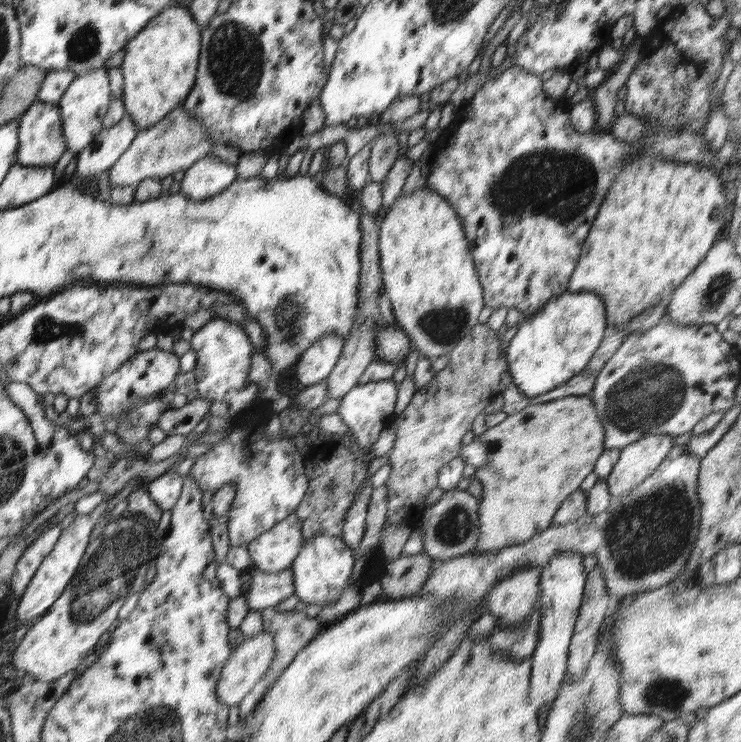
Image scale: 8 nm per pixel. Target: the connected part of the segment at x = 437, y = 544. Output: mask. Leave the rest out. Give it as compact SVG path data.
M453 489L446 491L438 502L426 507L418 527L423 532L423 552L434 559L451 559L474 550L479 537L479 504L480 500L467 491Z

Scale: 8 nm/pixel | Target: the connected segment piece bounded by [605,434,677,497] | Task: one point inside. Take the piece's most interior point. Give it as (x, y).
(637, 461)

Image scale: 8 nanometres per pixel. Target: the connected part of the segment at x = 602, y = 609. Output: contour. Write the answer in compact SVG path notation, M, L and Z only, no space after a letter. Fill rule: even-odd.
M597 566L587 574L584 598L582 599L578 618L574 625L574 632L570 639L567 658L567 676L569 681L579 681L583 677L598 642L600 625L606 613L611 609L611 604L612 600L605 588L605 574L601 567Z

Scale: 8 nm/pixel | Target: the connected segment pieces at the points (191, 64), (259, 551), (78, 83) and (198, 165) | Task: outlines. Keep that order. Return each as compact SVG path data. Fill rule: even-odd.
M183 3L162 10L128 42L126 56L119 66L123 74L121 98L126 115L139 131L158 124L183 104L192 90L201 52L201 29Z
M292 514L247 544L252 568L265 573L290 569L303 545L302 522Z
M99 68L75 75L70 86L63 92L62 98L56 103L62 120L67 150L79 153L96 138L104 127L103 119L112 99L107 69Z
M204 157L185 170L179 192L192 201L203 201L218 194L236 179L235 165L214 157Z

